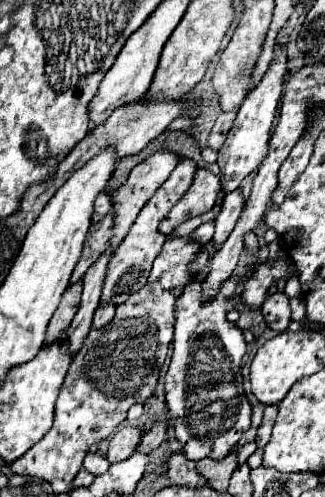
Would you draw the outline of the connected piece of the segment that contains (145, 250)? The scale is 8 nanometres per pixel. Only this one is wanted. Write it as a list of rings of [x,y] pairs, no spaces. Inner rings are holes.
[[[182,158],[178,162],[178,166],[172,170],[172,174],[168,176],[168,180],[156,190],[156,194],[144,204],[142,212],[138,214],[136,222],[132,224],[130,232],[126,234],[126,238],[122,240],[122,244],[118,246],[114,258],[108,264],[108,272],[106,272],[106,280],[104,280],[104,288],[102,288],[102,298],[100,302],[112,302],[112,304],[122,304],[126,302],[126,298],[132,292],[138,292],[140,288],[146,286],[150,268],[154,258],[160,254],[166,236],[160,234],[158,224],[162,222],[162,218],[172,210],[172,206],[176,202],[182,200],[182,194],[186,194],[186,190],[190,188],[190,184],[194,182],[194,174],[198,172],[198,166],[190,160],[190,158]]]

